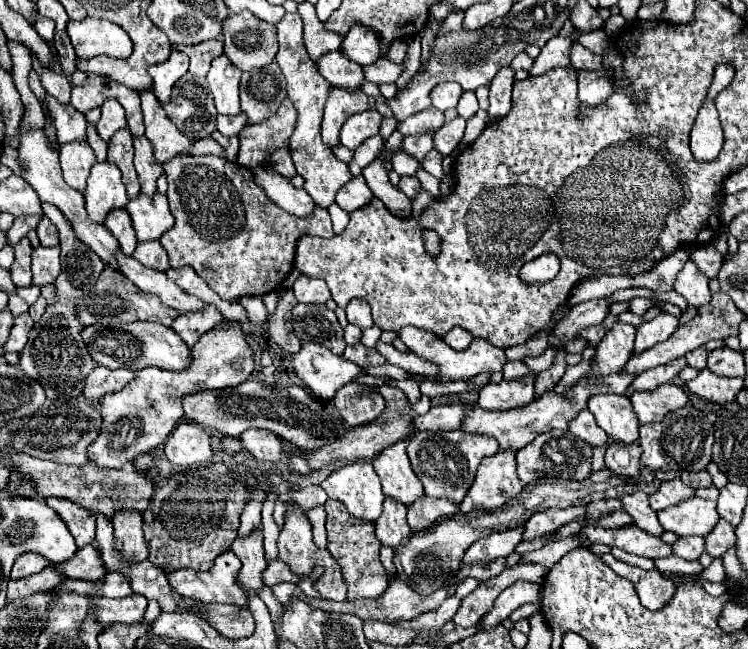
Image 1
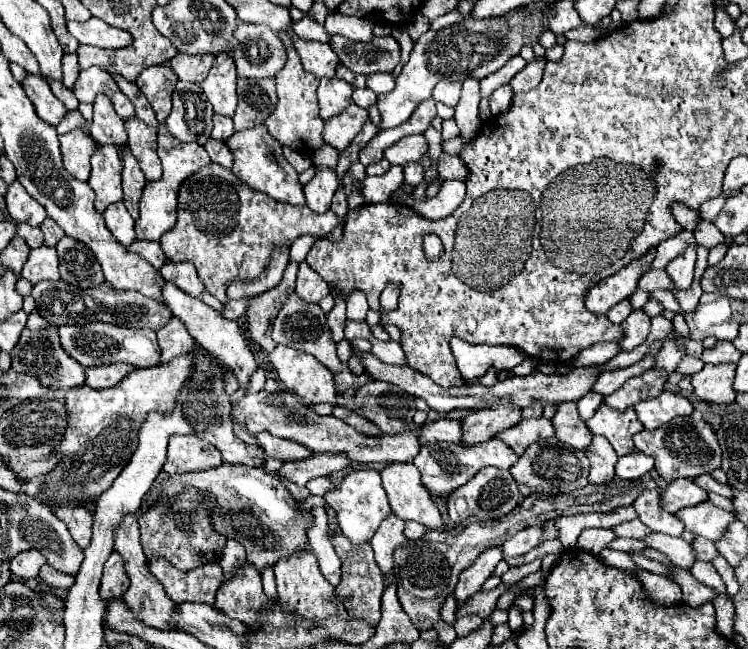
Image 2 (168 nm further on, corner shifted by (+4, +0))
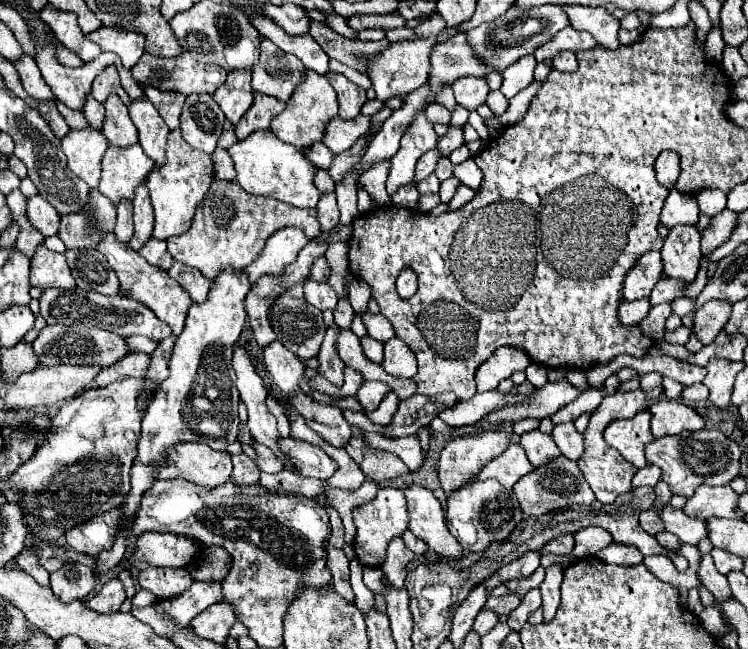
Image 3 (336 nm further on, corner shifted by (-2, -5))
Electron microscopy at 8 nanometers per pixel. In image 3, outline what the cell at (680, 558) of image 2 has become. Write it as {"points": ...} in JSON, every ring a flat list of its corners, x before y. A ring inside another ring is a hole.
{"points":[[702,554,700,568,698,568,698,578,716,596,718,602,724,600,724,598,728,598,728,596,732,596,732,592,728,588,728,582,726,582,726,576,716,570,714,560,712,560,710,554]]}

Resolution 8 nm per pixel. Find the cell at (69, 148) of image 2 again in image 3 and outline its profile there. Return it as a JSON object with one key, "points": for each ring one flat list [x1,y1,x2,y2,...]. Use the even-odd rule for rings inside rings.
{"points":[[92,126,82,130,70,130,62,138,61,146,64,146,64,152,68,156,68,168,90,188,96,188,102,172,100,160,108,148,102,132]]}

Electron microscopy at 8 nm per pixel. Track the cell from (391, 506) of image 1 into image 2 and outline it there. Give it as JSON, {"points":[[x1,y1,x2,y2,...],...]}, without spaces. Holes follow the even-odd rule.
{"points":[[390,515,388,519,382,521,382,525,378,527,376,535,370,541,370,545,376,553,376,563,384,575,392,573,392,567,394,567,392,553,396,547,400,547,404,543,402,529,404,529,404,521,398,519,396,515]]}

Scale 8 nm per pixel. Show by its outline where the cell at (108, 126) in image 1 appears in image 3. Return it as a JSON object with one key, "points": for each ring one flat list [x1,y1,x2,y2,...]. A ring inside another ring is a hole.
{"points":[[112,94,104,102,104,108,106,108,106,116,104,116,104,124,102,124,102,134,106,136,108,144,120,146,120,148,138,144,136,126,132,124,132,120,128,116,128,108,122,104,122,100]]}

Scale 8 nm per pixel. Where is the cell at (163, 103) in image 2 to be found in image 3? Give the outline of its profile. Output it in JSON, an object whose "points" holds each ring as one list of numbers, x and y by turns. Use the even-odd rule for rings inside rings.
{"points":[[144,86,144,94,156,106,160,116,168,124,168,128,170,130,178,128,178,116,180,116,180,110,184,106,186,96,180,92,164,92,164,90,158,90,154,86]]}

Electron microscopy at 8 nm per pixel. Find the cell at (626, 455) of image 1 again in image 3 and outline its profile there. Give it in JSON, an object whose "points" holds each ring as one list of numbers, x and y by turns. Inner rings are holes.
{"points":[[648,464,634,474,632,486,654,486,658,480,660,480,660,468]]}

